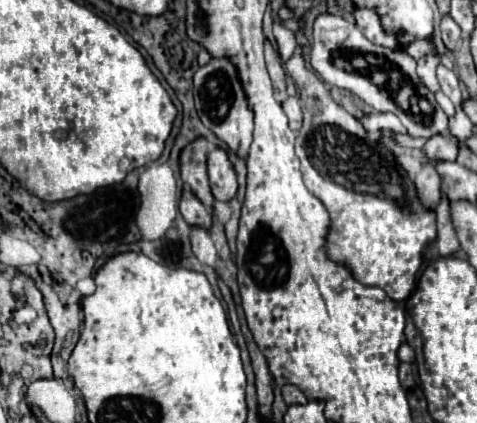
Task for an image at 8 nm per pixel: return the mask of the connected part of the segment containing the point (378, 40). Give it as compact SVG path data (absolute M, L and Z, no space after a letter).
M354 8L352 12L352 18L356 22L356 26L360 28L360 32L374 44L378 46L384 46L384 48L390 48L390 50L400 50L404 48L406 44L402 44L398 40L398 34L394 32L386 32L380 24L380 14L376 10L370 10L370 8Z

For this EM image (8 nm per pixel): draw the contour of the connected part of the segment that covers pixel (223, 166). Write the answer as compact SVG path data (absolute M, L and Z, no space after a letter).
M216 148L208 154L208 176L210 176L212 194L216 200L230 202L238 194L236 170L234 170L226 150Z

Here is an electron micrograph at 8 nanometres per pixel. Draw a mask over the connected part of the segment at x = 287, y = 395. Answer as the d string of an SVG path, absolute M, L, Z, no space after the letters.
M286 384L286 386L282 388L282 398L284 398L284 402L286 402L288 406L292 406L292 404L306 404L306 402L308 402L306 396L302 394L302 390L298 390L298 388L292 386L292 384Z

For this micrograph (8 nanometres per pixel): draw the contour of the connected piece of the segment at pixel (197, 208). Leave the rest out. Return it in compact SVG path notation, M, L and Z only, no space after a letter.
M184 188L178 206L180 206L180 214L184 216L184 220L186 220L190 226L198 226L198 228L210 230L210 226L212 226L212 214L210 214L210 210L192 194L190 188Z

